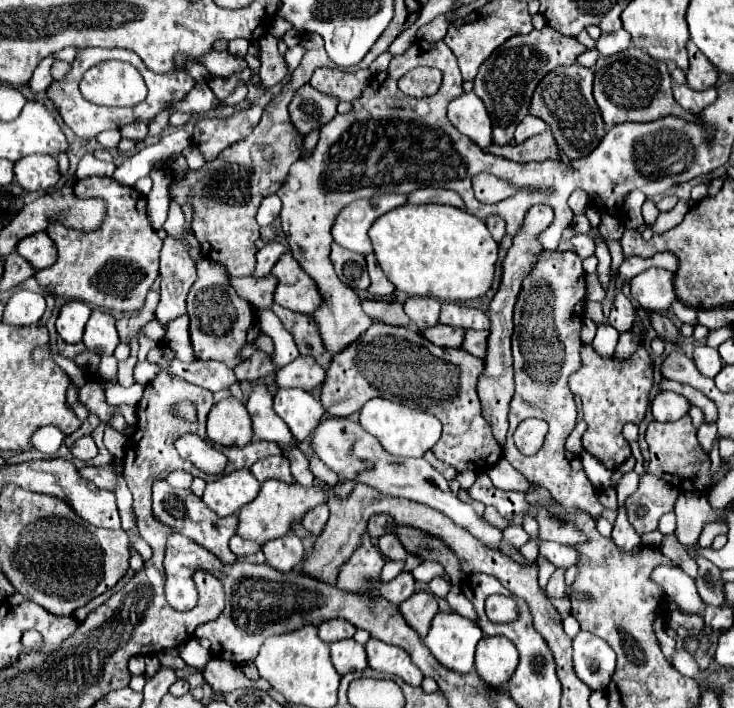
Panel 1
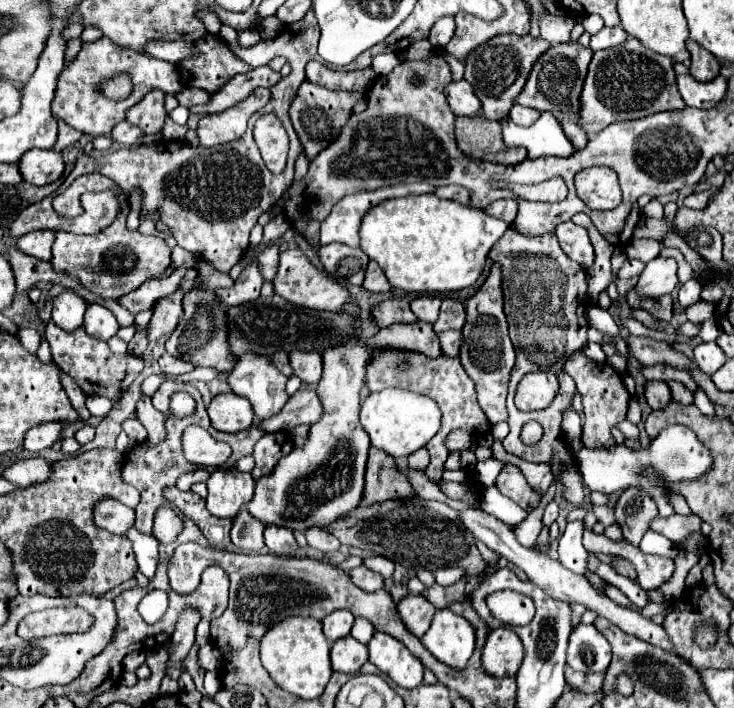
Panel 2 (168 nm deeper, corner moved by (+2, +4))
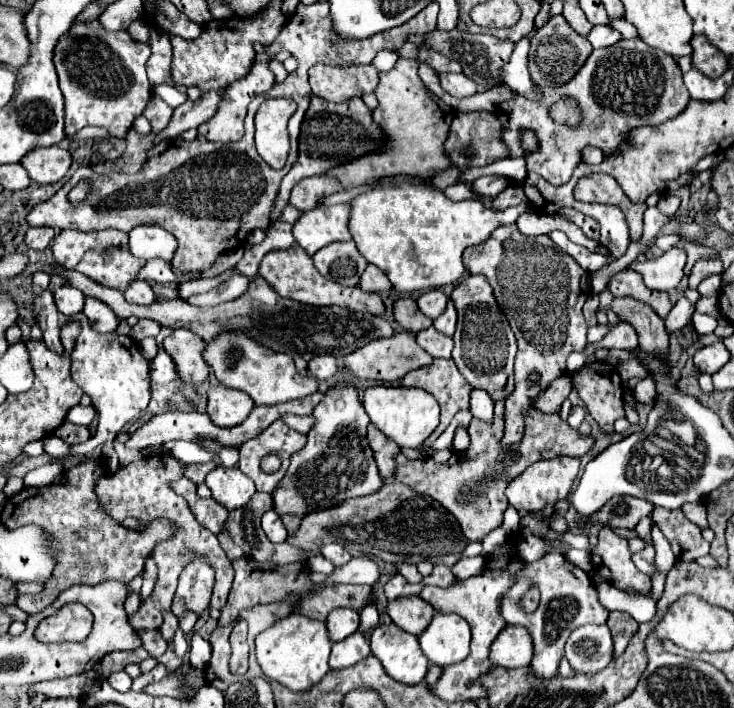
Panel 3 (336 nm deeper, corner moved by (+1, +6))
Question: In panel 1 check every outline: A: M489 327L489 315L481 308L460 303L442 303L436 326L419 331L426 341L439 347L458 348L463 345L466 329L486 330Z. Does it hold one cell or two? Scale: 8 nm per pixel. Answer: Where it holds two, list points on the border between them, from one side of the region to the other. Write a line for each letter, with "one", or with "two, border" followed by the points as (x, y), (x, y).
A: two, border (438, 323), (460, 326), (465, 329)

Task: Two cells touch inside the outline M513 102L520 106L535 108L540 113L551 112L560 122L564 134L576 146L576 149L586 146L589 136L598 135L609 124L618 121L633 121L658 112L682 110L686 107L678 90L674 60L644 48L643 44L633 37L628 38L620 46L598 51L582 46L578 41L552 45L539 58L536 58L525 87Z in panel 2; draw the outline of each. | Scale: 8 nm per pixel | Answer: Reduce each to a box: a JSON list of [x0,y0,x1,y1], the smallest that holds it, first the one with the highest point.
[[577,37,686,136],[513,41,594,149]]

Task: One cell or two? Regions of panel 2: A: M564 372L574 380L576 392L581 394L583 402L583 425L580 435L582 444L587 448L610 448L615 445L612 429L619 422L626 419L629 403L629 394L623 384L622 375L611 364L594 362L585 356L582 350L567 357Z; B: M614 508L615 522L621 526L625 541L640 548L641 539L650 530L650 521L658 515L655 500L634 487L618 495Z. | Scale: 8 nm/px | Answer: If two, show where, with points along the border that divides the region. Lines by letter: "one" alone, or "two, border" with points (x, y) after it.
A: one
B: one

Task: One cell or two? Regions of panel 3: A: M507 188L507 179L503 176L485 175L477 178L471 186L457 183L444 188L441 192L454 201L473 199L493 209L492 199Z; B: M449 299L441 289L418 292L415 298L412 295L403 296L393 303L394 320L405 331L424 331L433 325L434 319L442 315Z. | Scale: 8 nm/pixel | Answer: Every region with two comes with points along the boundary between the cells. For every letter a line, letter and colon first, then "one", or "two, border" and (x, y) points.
A: two, border (471, 186), (481, 196), (493, 198)
B: two, border (415, 298), (414, 301), (417, 307), (432, 321)

